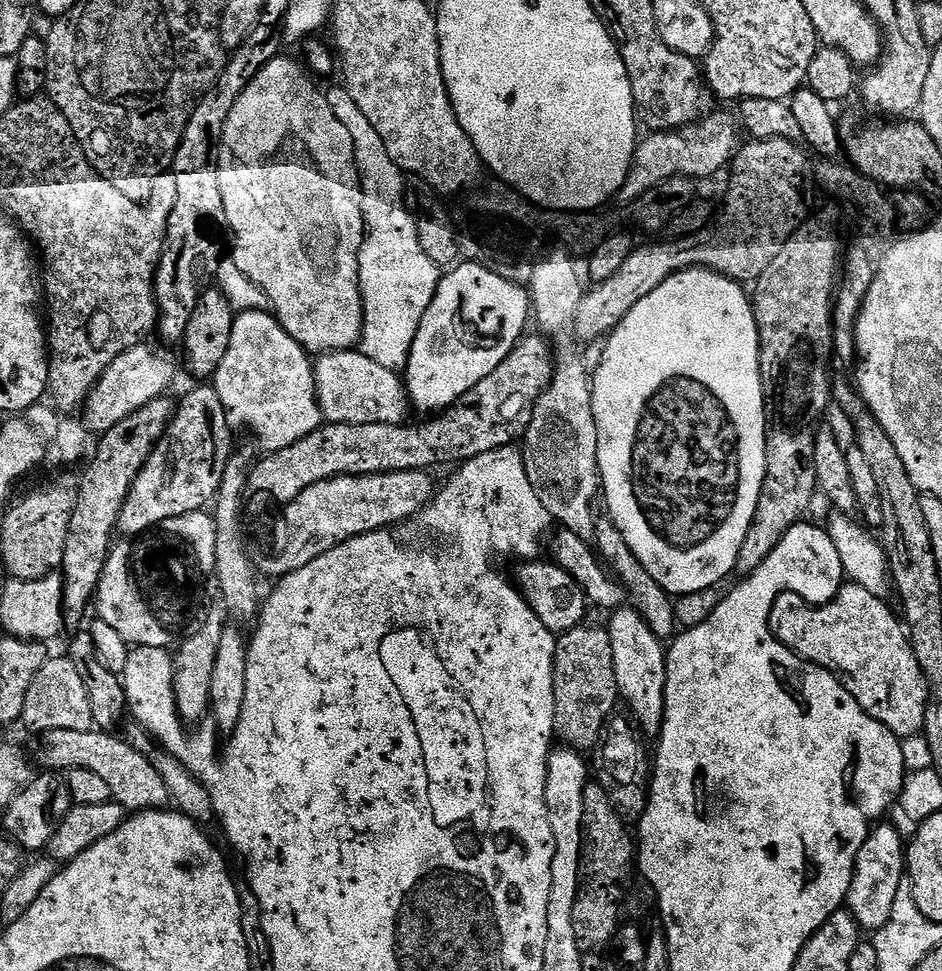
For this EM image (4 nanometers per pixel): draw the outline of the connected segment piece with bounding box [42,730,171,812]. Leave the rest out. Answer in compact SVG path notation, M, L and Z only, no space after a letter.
M54 730L43 733L45 769L81 768L90 770L110 786L112 800L120 803L128 812L157 811L171 803L165 779L158 773L155 763L149 760L126 741L114 736L111 731Z

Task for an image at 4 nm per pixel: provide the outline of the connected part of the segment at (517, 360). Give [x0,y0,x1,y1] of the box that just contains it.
[247,334,554,506]

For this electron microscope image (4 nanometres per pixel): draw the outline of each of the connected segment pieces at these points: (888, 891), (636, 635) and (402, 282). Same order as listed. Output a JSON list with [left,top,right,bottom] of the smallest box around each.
[[845,823,906,932],[606,606,668,738],[326,86,441,373]]

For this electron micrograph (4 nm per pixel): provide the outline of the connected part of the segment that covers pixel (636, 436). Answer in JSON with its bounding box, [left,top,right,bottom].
[591,268,770,598]

